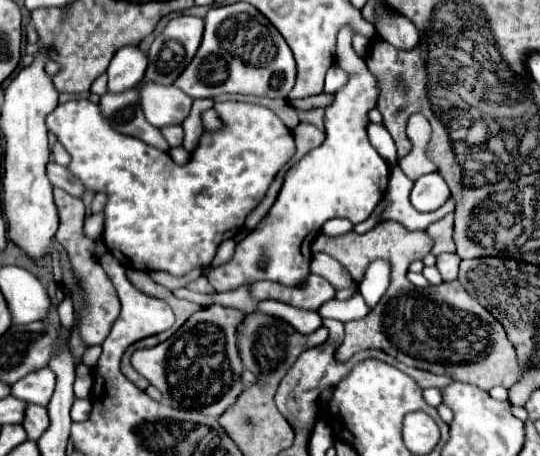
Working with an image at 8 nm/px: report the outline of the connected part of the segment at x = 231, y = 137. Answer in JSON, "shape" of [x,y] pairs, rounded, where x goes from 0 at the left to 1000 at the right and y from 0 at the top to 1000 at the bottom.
{"shape":[[[135,217],[135,221],[124,221],[124,226],[113,226],[102,235],[102,243],[87,257],[87,279],[91,287],[98,287],[106,296],[106,305],[113,309],[113,318],[124,327],[124,336],[131,340],[131,362],[128,362],[128,375],[135,384],[143,384],[161,414],[169,419],[191,419],[202,428],[202,441],[194,450],[194,507],[191,507],[191,529],[198,537],[198,546],[220,568],[224,581],[231,586],[246,586],[246,590],[261,590],[261,594],[309,594],[309,599],[320,599],[320,603],[343,603],[346,594],[354,594],[357,586],[383,586],[394,564],[398,564],[398,550],[406,542],[406,533],[413,533],[417,524],[428,524],[439,502],[454,489],[454,476],[487,441],[498,406],[506,401],[509,384],[517,379],[517,371],[546,340],[546,309],[543,309],[543,292],[528,279],[528,270],[520,270],[520,261],[513,261],[513,252],[506,252],[506,243],[498,243],[494,235],[483,235],[483,230],[461,230],[461,226],[398,226],[398,243],[409,252],[413,261],[413,283],[409,287],[380,287],[376,300],[369,305],[369,318],[361,322],[361,331],[354,336],[354,349],[346,362],[331,366],[328,357],[320,357],[320,349],[265,314],[261,305],[246,305],[239,296],[224,296],[220,287],[209,287],[209,279],[202,279],[202,270],[194,265],[194,257],[187,252],[187,239],[183,230],[169,226],[165,217]]]}

